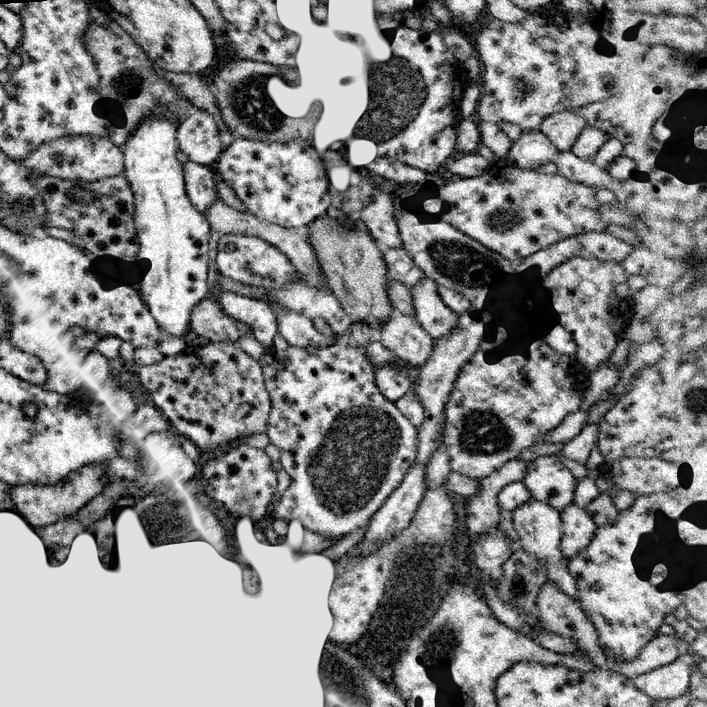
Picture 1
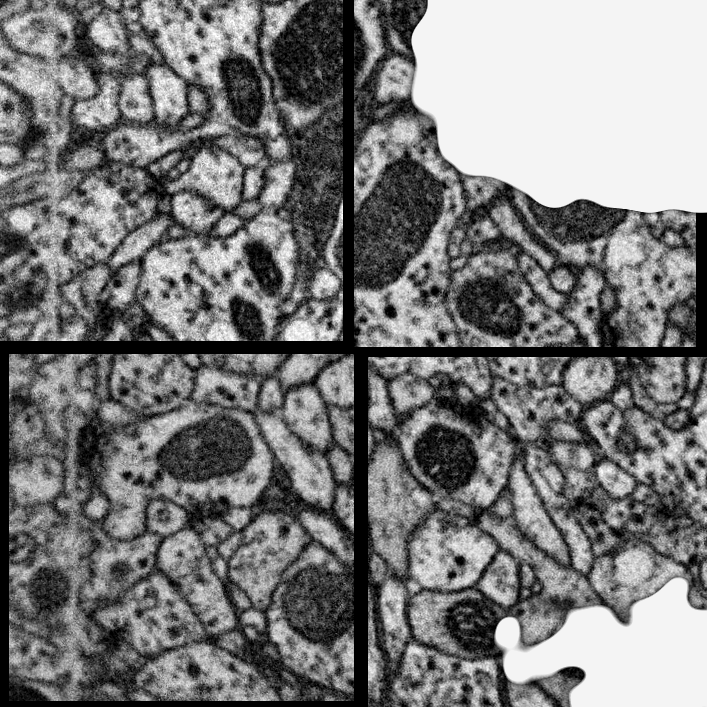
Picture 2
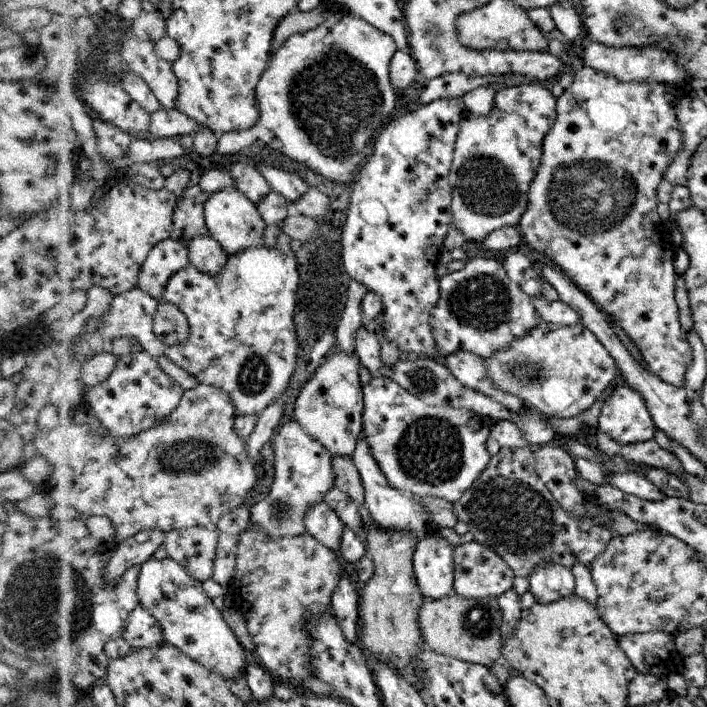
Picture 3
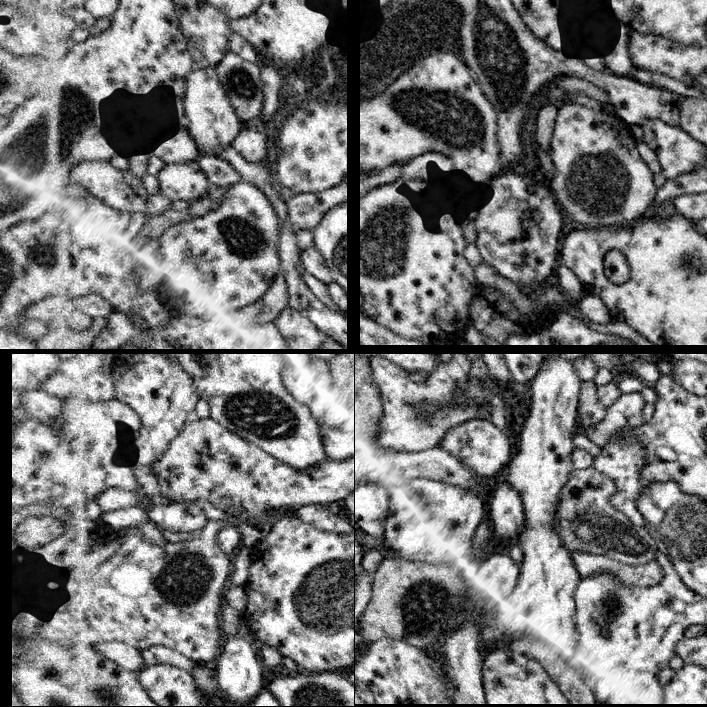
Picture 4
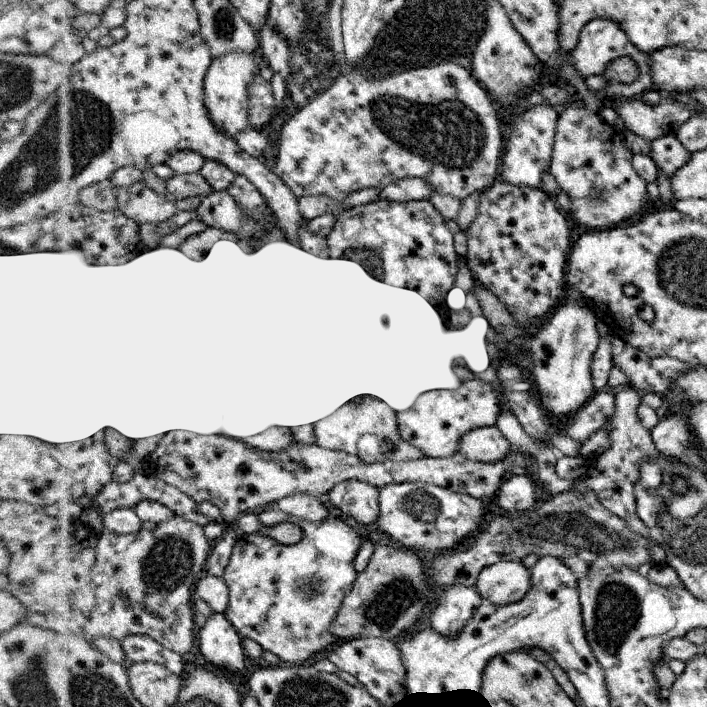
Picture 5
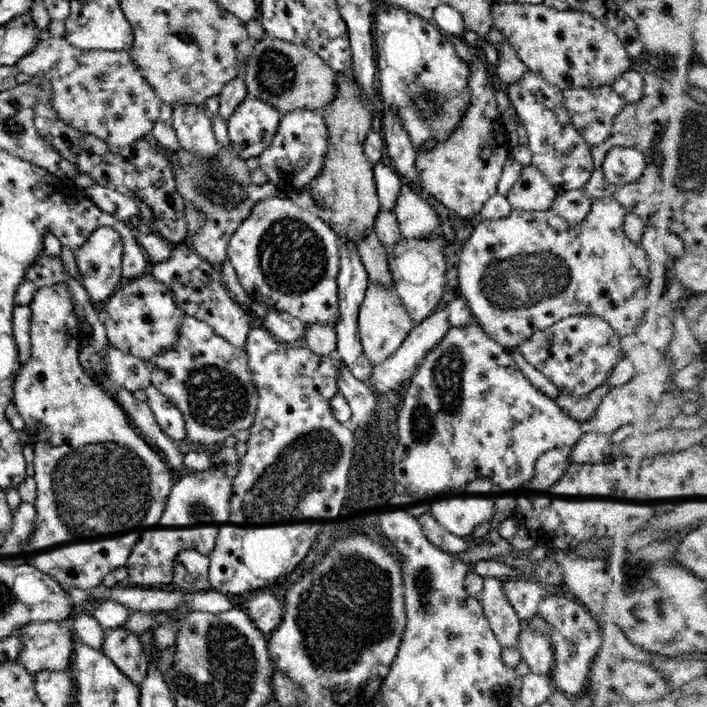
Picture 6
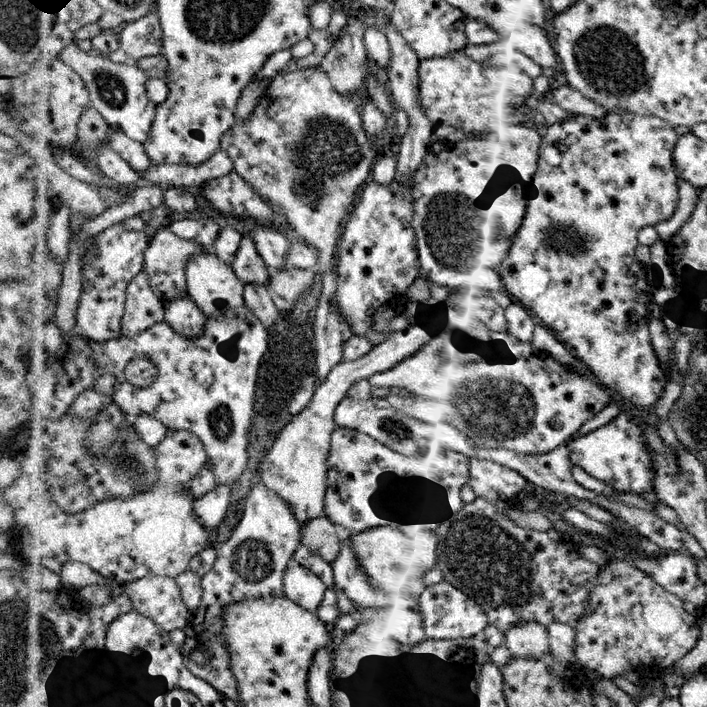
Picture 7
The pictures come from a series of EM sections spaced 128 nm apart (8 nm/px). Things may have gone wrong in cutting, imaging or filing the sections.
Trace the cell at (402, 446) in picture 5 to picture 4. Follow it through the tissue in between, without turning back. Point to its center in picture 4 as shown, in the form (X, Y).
(403, 428)

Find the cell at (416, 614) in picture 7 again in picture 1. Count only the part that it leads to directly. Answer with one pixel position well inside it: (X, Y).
(284, 181)

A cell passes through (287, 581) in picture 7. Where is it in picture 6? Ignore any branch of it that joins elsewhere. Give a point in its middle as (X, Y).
(415, 216)

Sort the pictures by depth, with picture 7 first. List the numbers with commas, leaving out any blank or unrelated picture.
7, 3, 6, 2, 1, 4, 5

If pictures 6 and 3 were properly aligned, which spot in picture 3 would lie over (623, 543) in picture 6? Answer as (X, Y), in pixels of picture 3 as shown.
(60, 187)

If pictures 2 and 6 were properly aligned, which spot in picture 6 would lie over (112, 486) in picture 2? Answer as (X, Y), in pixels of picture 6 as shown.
(619, 253)

